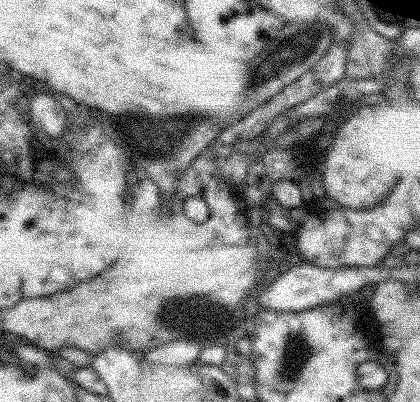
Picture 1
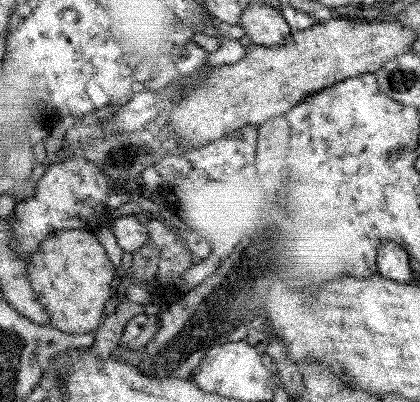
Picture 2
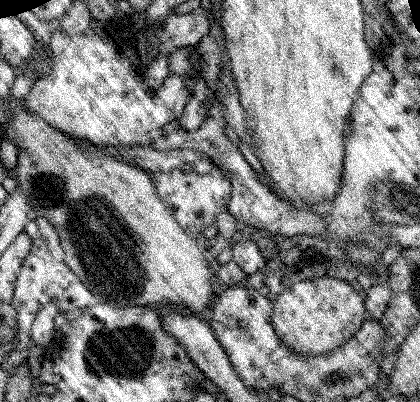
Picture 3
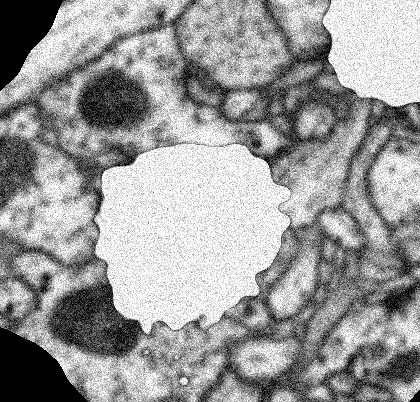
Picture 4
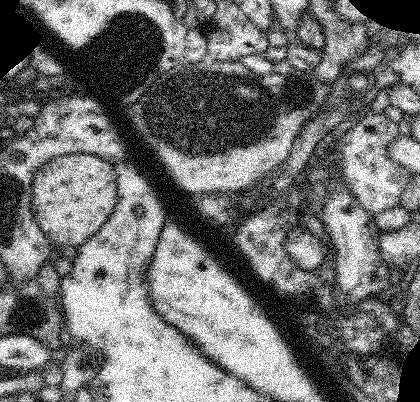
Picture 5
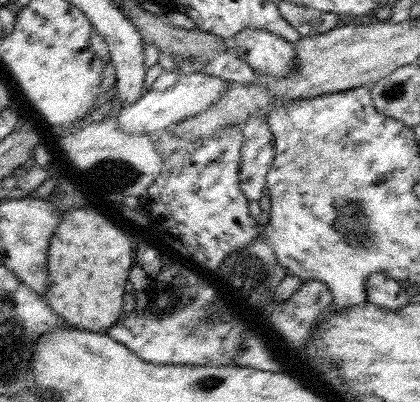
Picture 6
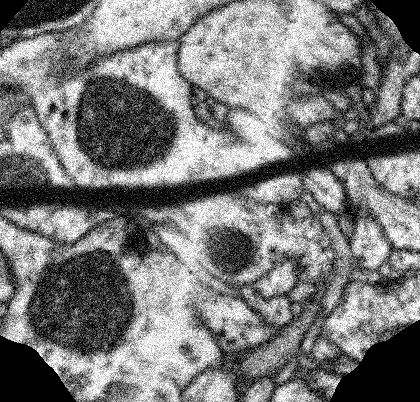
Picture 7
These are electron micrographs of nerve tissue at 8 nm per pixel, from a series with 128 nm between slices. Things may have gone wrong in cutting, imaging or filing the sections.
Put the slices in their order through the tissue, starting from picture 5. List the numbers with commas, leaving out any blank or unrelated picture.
5, 3, 1, 2, 6, 4, 7

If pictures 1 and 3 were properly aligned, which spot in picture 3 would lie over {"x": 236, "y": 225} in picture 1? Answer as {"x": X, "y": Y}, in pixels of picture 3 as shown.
{"x": 203, "y": 236}

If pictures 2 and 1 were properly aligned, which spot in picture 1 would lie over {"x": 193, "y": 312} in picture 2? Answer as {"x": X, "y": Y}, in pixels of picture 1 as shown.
{"x": 252, "y": 97}

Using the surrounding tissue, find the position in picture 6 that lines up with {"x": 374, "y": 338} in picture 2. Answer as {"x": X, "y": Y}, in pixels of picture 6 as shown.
{"x": 356, "y": 354}

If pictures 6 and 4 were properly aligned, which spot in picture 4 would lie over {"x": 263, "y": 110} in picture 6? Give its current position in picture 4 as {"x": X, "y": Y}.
{"x": 245, "y": 320}

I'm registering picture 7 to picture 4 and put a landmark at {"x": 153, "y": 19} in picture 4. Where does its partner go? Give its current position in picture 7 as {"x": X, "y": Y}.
{"x": 159, "y": 40}

